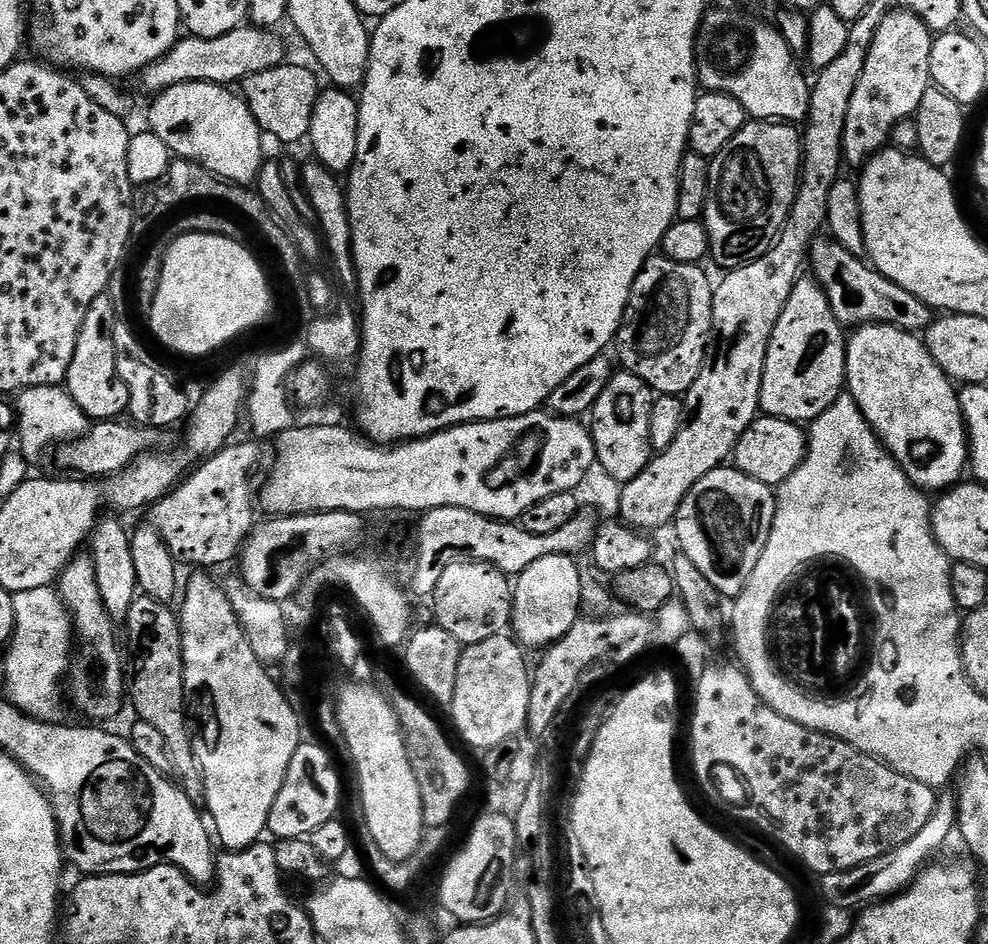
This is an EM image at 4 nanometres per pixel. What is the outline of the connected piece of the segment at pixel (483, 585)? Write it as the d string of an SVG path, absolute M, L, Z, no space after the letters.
M465 562L446 566L442 570L442 578L438 578L436 588L430 597L430 611L435 623L446 634L454 634L454 638L461 646L486 642L486 638L494 638L509 631L512 622L512 590L513 585L509 577L493 568L491 564L477 564L475 562Z

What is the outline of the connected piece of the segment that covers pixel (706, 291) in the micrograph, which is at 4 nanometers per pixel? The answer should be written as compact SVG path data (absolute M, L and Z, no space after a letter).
M654 254L644 263L630 290L624 320L616 333L614 348L620 351L620 360L624 363L621 365L638 378L642 378L642 382L649 384L653 393L683 397L690 390L690 386L694 386L704 365L712 335L714 284L713 281L708 281L707 274L700 267L696 262L683 264L674 262L666 255Z

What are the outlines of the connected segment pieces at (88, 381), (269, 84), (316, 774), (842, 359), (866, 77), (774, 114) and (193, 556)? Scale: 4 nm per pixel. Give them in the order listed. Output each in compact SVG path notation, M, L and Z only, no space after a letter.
M105 294L90 302L90 310L86 310L86 318L78 334L78 346L74 346L74 358L70 358L66 381L68 393L92 422L115 421L123 417L130 402L130 390L126 390L126 382L122 382L118 374L118 362L114 354L112 331L118 323L118 316L116 304L110 297L111 295Z
M285 62L276 68L262 70L262 74L254 74L244 79L242 95L254 114L261 133L268 135L269 132L284 144L296 144L307 137L310 118L322 91L322 85L316 81L317 73L313 72L300 64Z
M301 742L298 750L294 750L294 758L290 758L282 790L278 790L274 806L270 806L267 831L273 832L277 841L302 840L311 837L322 822L337 819L339 808L340 776L332 765L331 754L320 744Z
M801 275L774 326L774 334L770 334L770 346L766 350L766 366L762 370L760 412L765 416L797 422L811 422L818 419L845 391L848 379L846 374L847 357L848 346L845 329L834 314L822 286L815 276Z
M896 8L882 18L880 25L876 27L874 42L868 51L866 62L860 71L858 86L854 86L854 95L850 98L850 110L846 110L846 130L842 138L844 147L844 159L850 165L863 165L869 158L876 155L891 141L892 127L903 120L911 120L915 117L918 106L922 106L922 94L932 84L930 74L930 50L934 33L928 29L926 22L918 18L918 14Z
M735 7L716 8L705 11L700 21L700 35L696 38L696 66L698 84L704 92L721 92L730 94L748 112L753 121L770 120L773 122L807 121L810 110L810 80L807 80L798 69L792 68L794 53L786 46L786 38L771 23L763 24L760 20L748 16L747 11Z
M248 438L245 444L229 443L207 457L196 473L184 479L168 495L151 505L151 527L166 542L177 565L193 564L196 570L213 570L219 564L237 559L245 540L257 527L256 508L262 481L274 463L274 456L259 439Z

